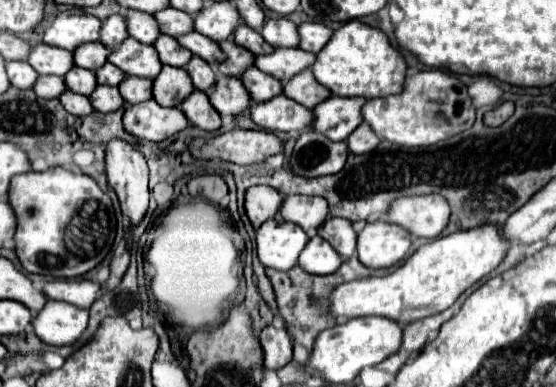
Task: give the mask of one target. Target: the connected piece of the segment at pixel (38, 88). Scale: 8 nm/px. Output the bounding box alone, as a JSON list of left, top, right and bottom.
[32,76,66,98]

